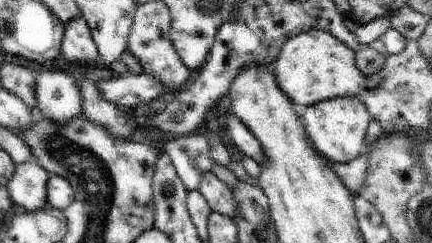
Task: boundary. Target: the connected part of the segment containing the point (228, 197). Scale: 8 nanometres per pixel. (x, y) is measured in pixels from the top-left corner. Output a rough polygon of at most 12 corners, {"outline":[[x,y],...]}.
{"outline":[[211,171],[201,172],[199,190],[208,206],[234,219],[234,193]]}

